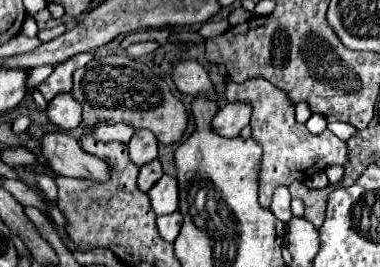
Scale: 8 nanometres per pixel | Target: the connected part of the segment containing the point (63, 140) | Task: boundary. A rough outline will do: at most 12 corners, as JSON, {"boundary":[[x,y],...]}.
{"boundary":[[46,132],[40,150],[56,174],[108,178],[106,162],[72,134]]}

